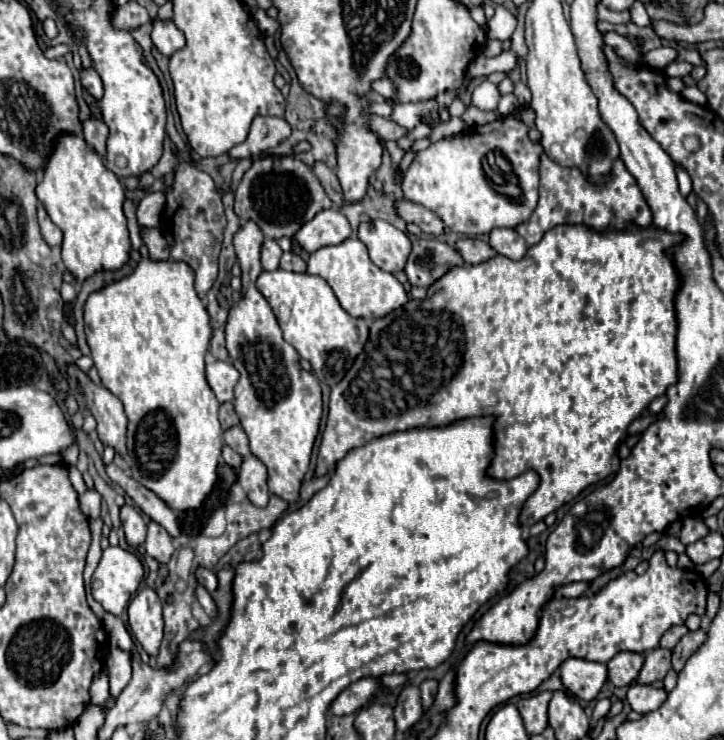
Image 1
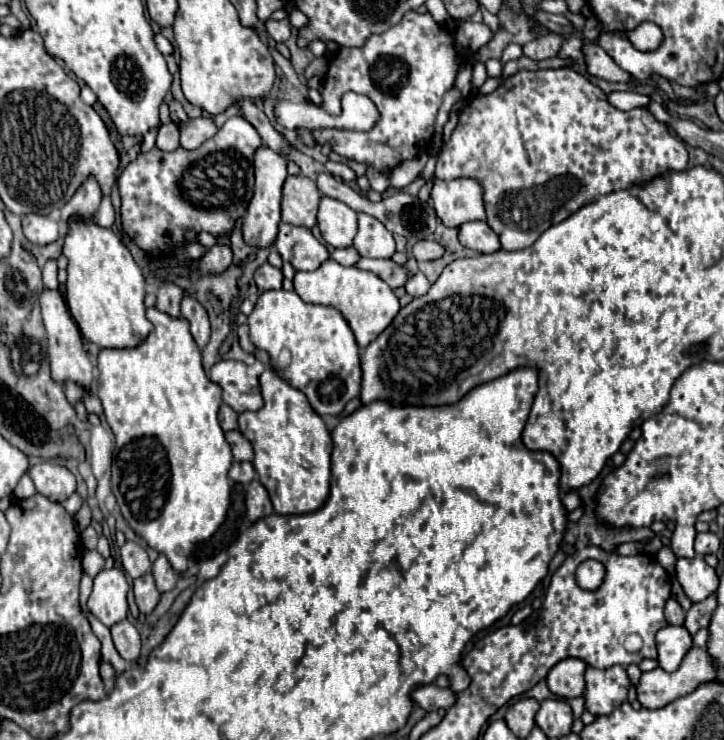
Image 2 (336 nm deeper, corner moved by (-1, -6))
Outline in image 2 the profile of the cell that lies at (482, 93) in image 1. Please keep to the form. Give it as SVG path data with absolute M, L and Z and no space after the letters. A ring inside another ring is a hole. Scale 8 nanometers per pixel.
M539 69L539 71L517 71L515 75L505 77L493 93L487 93L487 95L477 93L477 95L465 99L465 105L459 111L459 121L457 121L449 141L445 143L445 149L441 151L441 155L437 159L435 177L437 179L469 177L469 179L479 181L479 185L483 187L487 225L499 235L503 251L517 251L517 249L531 247L543 231L547 231L551 225L561 223L571 213L575 213L579 207L595 201L599 195L607 195L607 193L619 191L619 189L627 189L635 183L643 183L647 179L653 179L655 175L661 175L665 171L683 171L683 169L687 169L687 149L685 149L683 141L673 137L663 123L655 121L653 115L645 107L637 107L637 109L631 109L631 111L619 111L619 109L615 109L607 103L607 97L599 87L591 85L583 75L575 73L573 69L547 69L547 71Z

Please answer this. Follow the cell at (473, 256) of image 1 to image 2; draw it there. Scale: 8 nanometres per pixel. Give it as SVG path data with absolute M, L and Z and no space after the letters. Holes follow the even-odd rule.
M417 241L413 245L413 255L417 261L431 261L445 253L445 249L435 241Z

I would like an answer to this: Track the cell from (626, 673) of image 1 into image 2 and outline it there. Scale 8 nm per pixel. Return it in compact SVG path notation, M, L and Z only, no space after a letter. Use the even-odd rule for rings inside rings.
M623 665L607 669L587 667L585 671L585 709L591 715L607 715L627 699L631 681Z

